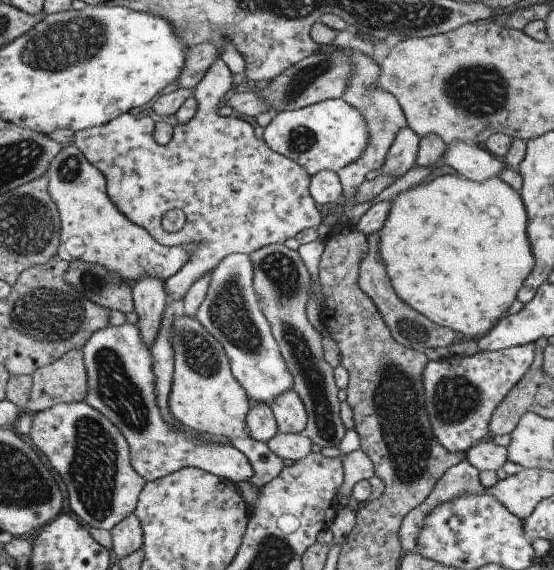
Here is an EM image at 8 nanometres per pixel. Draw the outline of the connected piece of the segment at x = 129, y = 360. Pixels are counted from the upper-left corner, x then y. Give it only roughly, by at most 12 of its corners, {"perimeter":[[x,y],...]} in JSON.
{"perimeter":[[123,322],[80,349],[84,402],[128,443],[147,482],[193,466],[234,482],[248,459],[170,428],[152,355]]}

